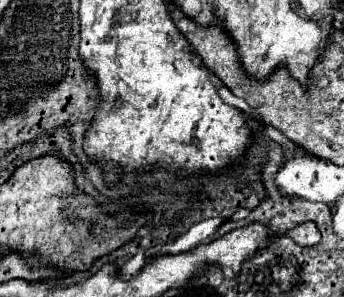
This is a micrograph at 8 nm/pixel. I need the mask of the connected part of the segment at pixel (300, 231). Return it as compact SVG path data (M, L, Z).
M303 223L303 225L295 227L295 229L291 229L287 235L289 235L297 245L303 245L303 247L313 247L313 245L317 245L319 239L321 239L321 233L317 231L317 227L315 227L313 223Z

